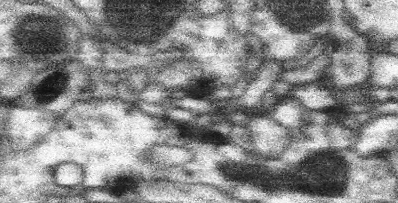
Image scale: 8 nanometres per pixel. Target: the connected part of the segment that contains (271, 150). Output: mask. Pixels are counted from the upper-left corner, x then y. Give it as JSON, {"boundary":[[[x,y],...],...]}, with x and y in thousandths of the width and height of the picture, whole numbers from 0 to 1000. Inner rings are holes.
{"boundary":[[[631,557],[626,601],[641,754],[668,783],[693,783],[726,709],[726,655],[681,562]]]}

